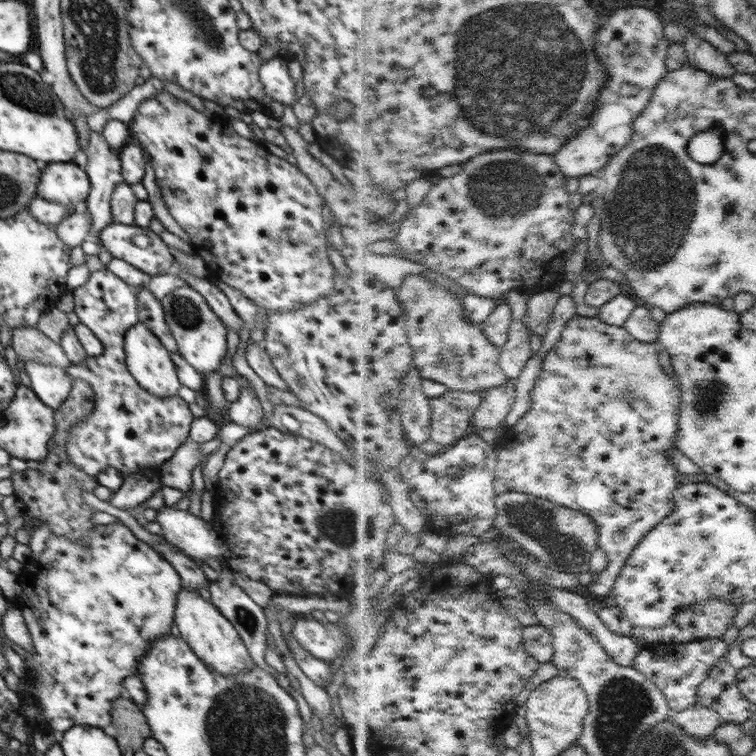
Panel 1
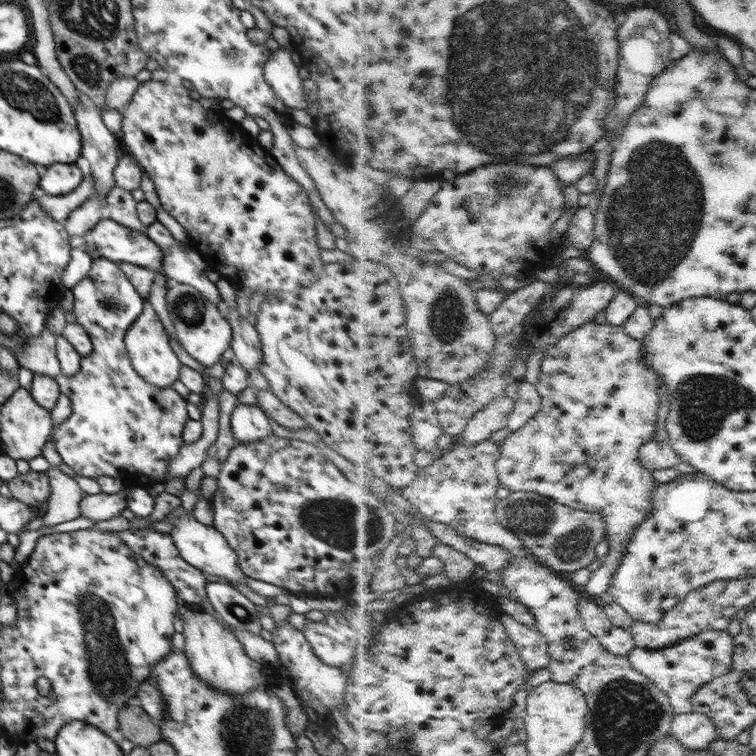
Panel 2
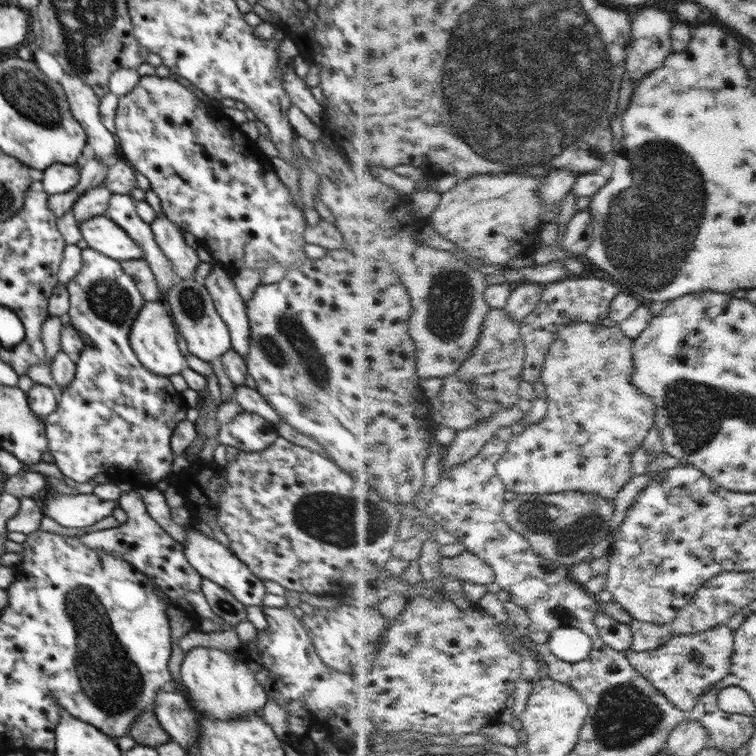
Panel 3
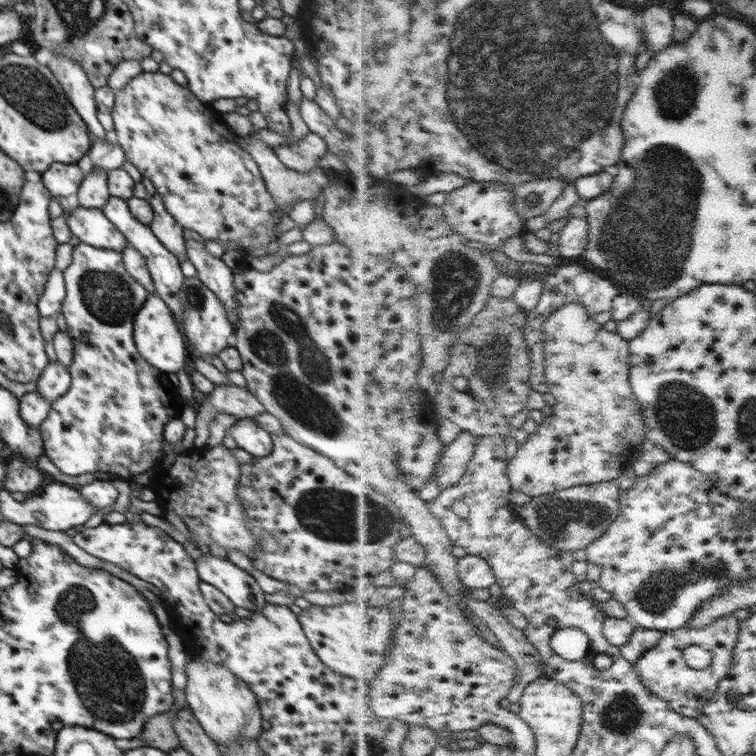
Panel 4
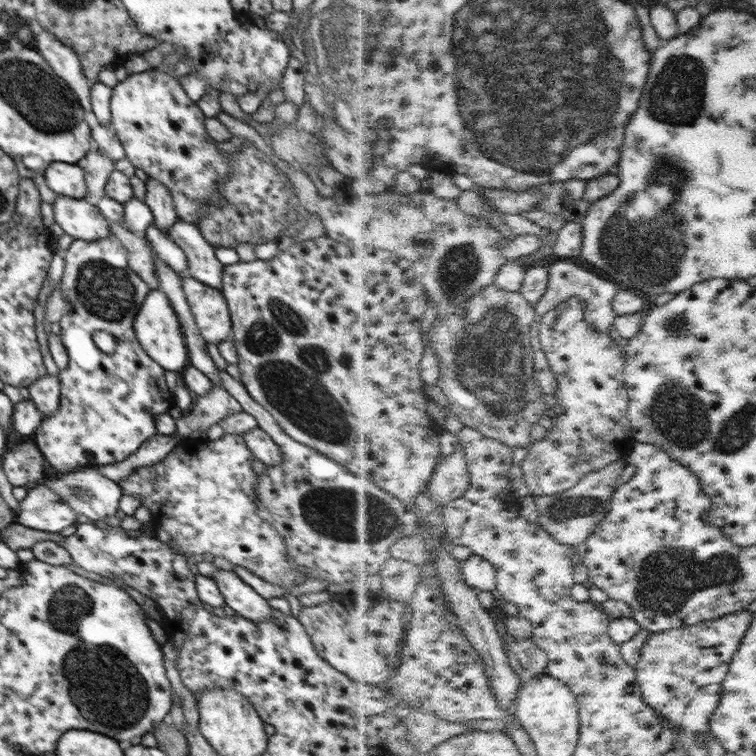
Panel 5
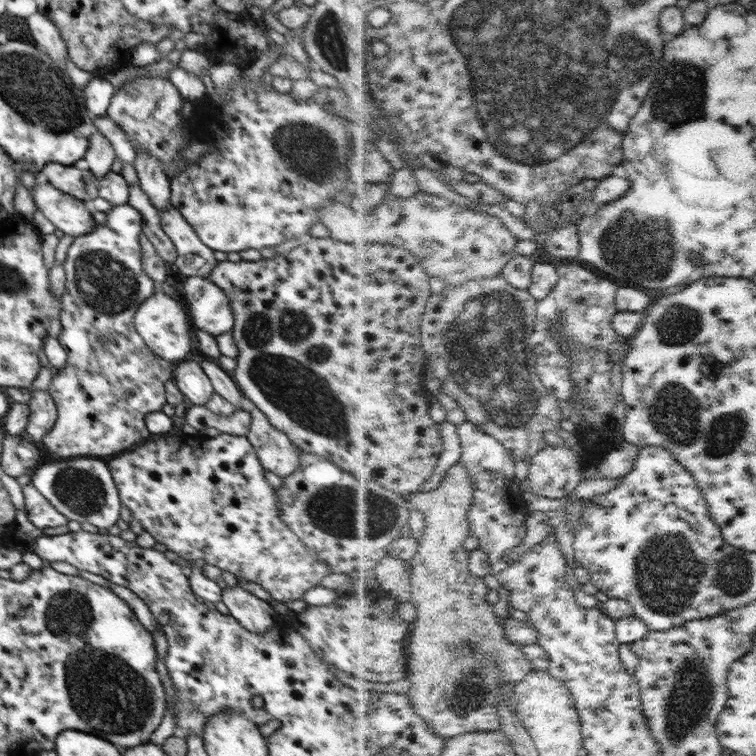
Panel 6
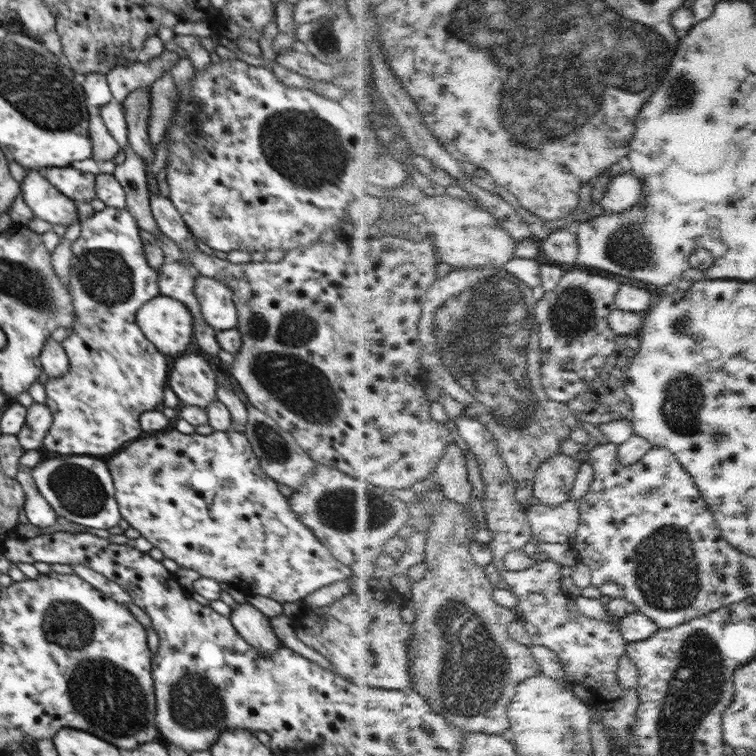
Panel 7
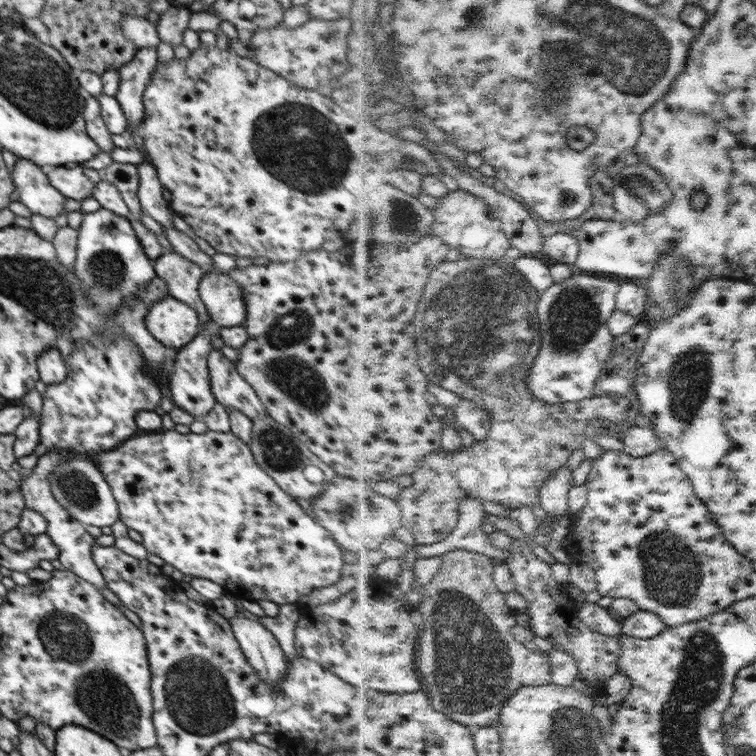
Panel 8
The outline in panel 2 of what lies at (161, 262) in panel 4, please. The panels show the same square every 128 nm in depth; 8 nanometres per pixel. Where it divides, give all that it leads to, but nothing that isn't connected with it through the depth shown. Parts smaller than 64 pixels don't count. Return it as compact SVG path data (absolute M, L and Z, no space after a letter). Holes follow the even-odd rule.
M115 186L107 194L104 201L109 220L118 222L134 231L145 233L145 228L137 216L137 202L130 191Z

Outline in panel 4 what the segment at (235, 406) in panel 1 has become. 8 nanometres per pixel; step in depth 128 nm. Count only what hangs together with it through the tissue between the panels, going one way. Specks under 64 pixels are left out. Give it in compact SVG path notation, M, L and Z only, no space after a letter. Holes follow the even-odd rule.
M237 419L230 427L230 436L237 448L246 450L254 457L266 457L273 449L272 434L254 419Z

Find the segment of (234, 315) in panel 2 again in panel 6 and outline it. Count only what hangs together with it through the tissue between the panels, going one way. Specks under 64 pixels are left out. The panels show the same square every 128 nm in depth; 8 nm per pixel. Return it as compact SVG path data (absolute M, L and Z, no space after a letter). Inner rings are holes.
M172 206L166 211L159 212L161 218L162 230L168 235L168 238L175 244L176 250L180 256L187 256L190 260L182 266L186 278L190 276L201 276L208 279L212 269L219 263L214 257L214 251L208 248L199 238L194 229L182 217L180 212L176 211Z

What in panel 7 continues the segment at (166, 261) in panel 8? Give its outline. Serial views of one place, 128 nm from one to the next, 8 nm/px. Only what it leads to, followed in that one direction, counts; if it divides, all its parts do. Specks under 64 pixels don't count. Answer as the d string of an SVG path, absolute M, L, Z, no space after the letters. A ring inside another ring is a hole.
M179 261L164 263L158 270L159 294L183 302L193 314L193 338L198 341L200 352L218 355L221 348L214 330L202 316L200 305L193 288L200 274L192 265L182 265Z

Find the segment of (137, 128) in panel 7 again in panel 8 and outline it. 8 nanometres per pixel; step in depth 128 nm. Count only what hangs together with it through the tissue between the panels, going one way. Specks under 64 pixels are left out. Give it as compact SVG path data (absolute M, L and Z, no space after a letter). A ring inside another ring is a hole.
M139 48L128 64L117 68L120 86L115 98L124 112L127 126L137 126L144 119L142 95L152 81L157 64L156 48Z

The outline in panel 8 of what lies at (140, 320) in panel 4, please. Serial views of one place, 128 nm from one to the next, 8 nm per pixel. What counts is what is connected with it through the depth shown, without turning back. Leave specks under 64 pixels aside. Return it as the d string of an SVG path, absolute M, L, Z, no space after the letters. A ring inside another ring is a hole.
M166 297L148 308L145 318L148 332L164 346L179 351L199 332L199 318L191 306Z

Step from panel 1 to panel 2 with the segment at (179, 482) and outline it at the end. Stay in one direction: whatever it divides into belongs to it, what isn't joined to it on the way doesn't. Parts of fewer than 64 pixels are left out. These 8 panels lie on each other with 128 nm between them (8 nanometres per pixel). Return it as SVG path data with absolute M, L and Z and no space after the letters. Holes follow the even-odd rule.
M206 388L202 395L206 397L206 402L202 406L201 423L203 433L198 441L183 443L178 456L174 456L168 463L165 477L162 482L173 478L185 478L192 470L200 467L207 458L207 450L214 445L219 431L219 397Z

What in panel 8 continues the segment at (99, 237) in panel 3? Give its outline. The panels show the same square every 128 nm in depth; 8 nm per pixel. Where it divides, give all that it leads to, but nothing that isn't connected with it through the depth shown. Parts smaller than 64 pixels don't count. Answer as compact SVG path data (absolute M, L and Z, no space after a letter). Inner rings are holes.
M19 158L11 174L16 188L15 199L25 204L32 215L54 219L65 212L66 197L50 184L41 166Z

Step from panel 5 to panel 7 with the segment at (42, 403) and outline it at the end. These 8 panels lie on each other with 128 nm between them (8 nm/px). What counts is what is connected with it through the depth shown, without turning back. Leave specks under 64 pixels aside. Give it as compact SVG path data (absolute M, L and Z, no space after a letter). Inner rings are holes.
M34 401L27 408L25 423L17 434L18 440L25 452L36 450L43 446L44 437L48 429L52 426L52 423L52 413L44 403L41 404Z

